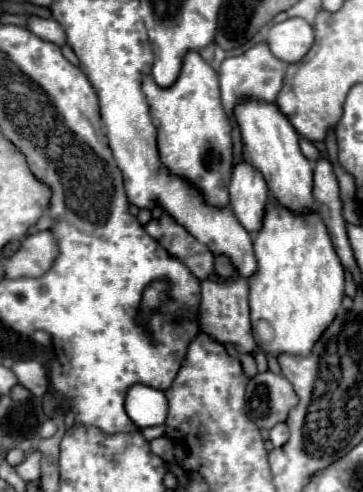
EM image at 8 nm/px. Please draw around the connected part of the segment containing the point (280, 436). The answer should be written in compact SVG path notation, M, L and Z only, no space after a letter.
M278 423L270 431L270 441L274 443L274 447L282 447L288 441L288 425L286 423Z

